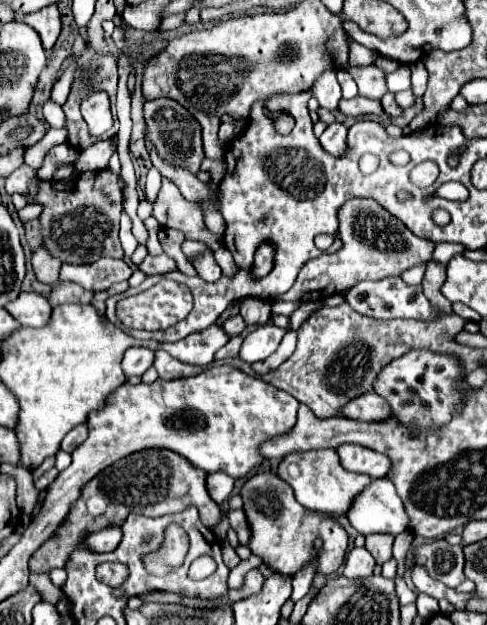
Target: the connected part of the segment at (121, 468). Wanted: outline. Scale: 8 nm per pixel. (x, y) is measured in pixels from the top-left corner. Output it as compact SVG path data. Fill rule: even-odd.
M144 450L130 454L128 458L108 466L96 478L92 478L80 498L72 502L72 510L68 518L58 526L58 530L40 546L30 558L30 570L34 572L48 572L50 568L64 568L68 554L86 534L102 530L106 526L122 524L130 512L144 514L144 516L162 516L180 512L188 506L196 506L200 512L202 522L212 528L220 520L218 504L206 492L206 472L194 468L182 456L170 450Z

